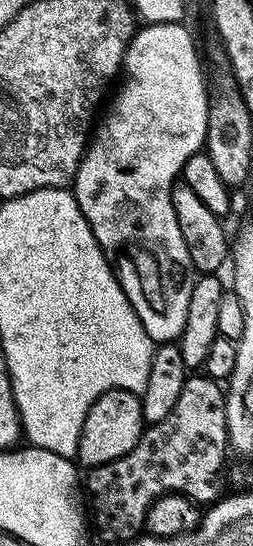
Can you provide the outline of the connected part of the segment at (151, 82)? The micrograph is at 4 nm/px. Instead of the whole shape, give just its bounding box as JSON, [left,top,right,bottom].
[71,22,211,342]

